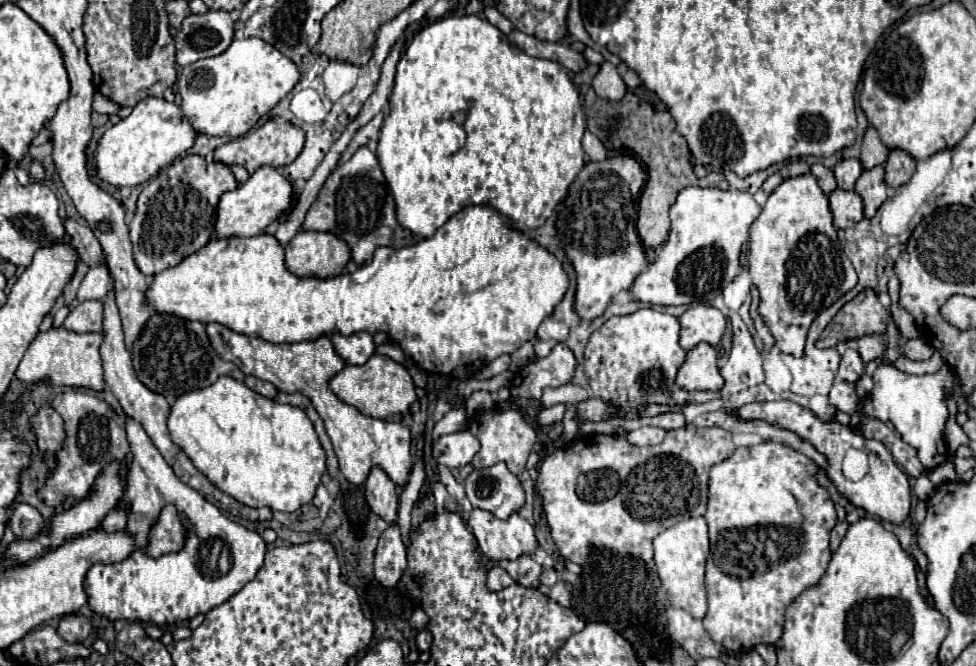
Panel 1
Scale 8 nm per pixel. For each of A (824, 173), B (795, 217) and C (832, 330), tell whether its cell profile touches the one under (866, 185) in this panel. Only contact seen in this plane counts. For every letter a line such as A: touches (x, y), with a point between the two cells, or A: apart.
A: apart
B: apart
C: apart

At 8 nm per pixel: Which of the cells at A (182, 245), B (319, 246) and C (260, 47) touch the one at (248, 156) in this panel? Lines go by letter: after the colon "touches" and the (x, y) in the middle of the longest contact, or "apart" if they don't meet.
A: touches (222, 163)
B: apart
C: touches (243, 134)

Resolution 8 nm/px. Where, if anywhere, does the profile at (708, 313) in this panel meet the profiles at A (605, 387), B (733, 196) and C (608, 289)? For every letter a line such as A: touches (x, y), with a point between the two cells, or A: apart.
A: touches (679, 336)
B: touches (699, 303)
C: apart

